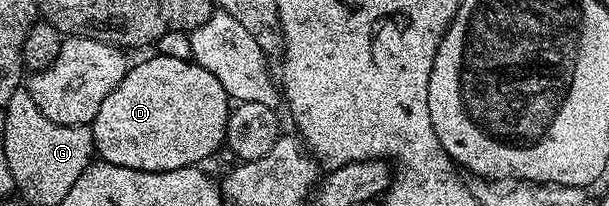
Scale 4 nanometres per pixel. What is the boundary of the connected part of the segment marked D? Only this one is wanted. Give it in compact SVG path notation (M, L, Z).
M160 54L150 57L136 66L134 63L121 84L117 84L117 88L113 88L113 92L109 92L97 108L97 116L89 123L94 153L109 164L134 170L176 170L199 166L218 146L224 145L229 113L225 88L221 88L221 80L217 80L213 72L205 72L205 68L198 66L194 60L186 57L175 60L173 56Z

